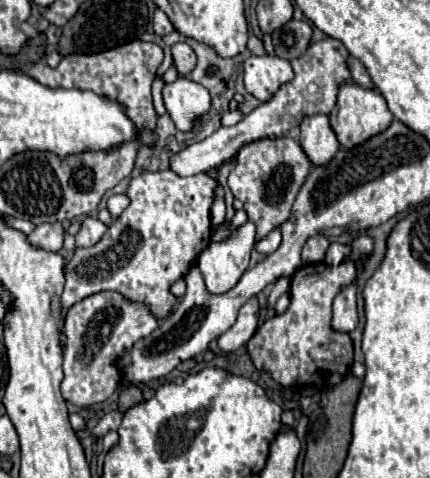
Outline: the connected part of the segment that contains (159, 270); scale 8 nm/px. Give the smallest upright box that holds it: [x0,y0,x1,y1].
[60,169,218,317]

